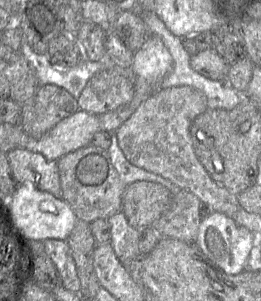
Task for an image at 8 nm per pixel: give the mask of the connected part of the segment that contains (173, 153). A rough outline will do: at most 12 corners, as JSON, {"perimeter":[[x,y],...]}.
{"perimeter":[[192,87],[157,89],[116,130],[131,164],[233,216],[238,195],[209,176],[190,126]]}

